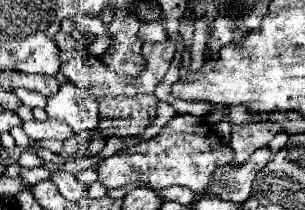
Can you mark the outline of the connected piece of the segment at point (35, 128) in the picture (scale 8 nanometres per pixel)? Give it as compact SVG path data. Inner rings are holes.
M44 120L44 122L26 122L24 124L24 132L32 138L32 140L70 140L74 136L72 128L68 128L68 124L60 122L60 120Z

